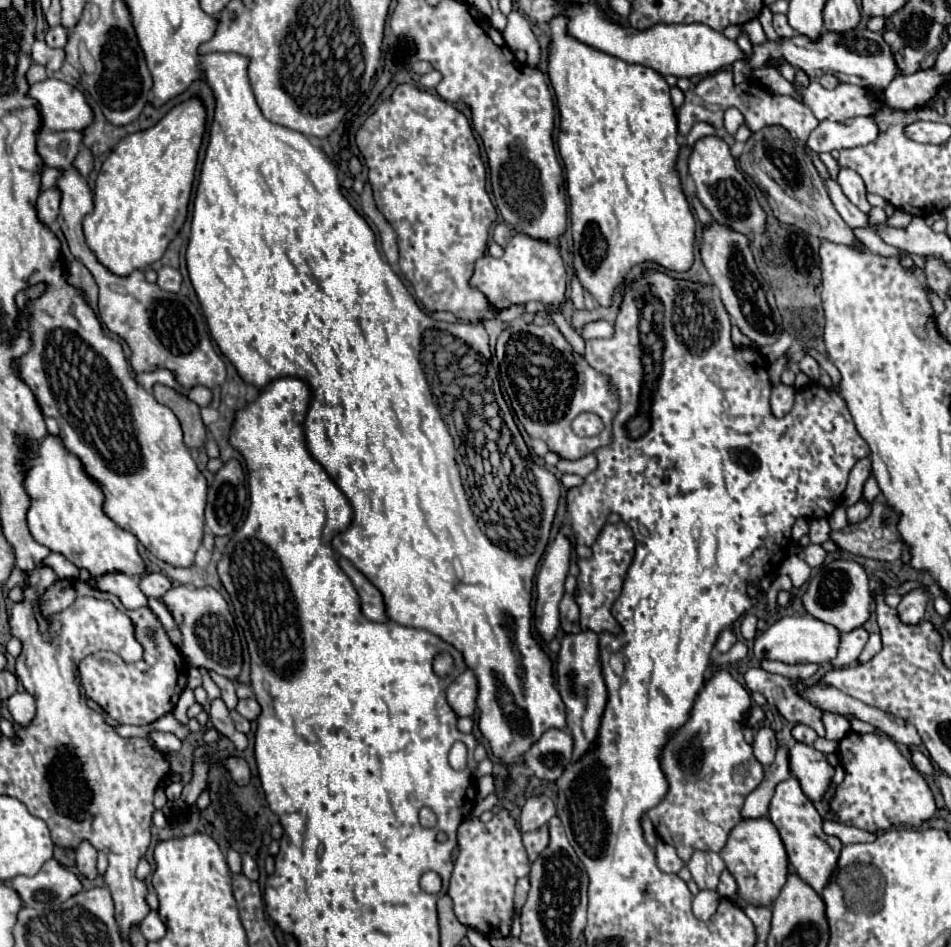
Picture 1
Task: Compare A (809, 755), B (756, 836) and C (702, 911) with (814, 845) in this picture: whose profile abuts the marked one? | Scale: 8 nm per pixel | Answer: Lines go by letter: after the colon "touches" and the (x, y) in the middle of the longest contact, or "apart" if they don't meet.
A: touches (801, 788)
B: touches (781, 839)
C: apart

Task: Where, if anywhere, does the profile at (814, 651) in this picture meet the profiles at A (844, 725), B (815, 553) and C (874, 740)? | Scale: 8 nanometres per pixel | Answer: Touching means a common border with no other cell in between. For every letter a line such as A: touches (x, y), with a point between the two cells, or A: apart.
A: apart
B: apart
C: apart

